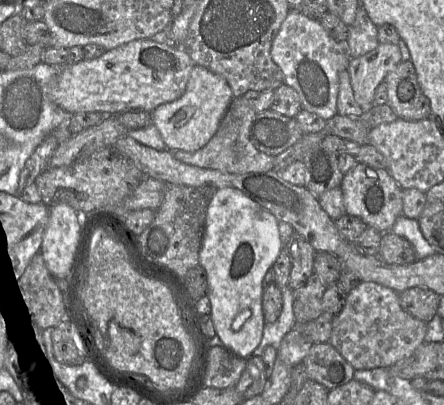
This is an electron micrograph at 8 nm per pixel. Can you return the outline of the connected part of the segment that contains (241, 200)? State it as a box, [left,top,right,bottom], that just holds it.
[199,187,282,359]

